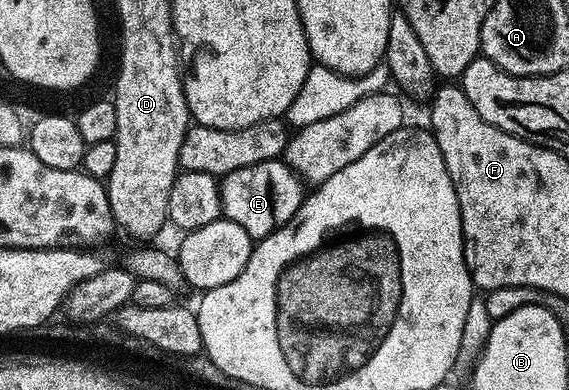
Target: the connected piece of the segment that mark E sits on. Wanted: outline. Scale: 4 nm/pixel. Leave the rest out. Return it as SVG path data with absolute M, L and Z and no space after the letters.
M276 158L226 174L219 185L224 217L239 224L239 228L243 228L243 232L250 234L254 240L265 238L277 227L290 222L303 201L302 179L288 163Z

